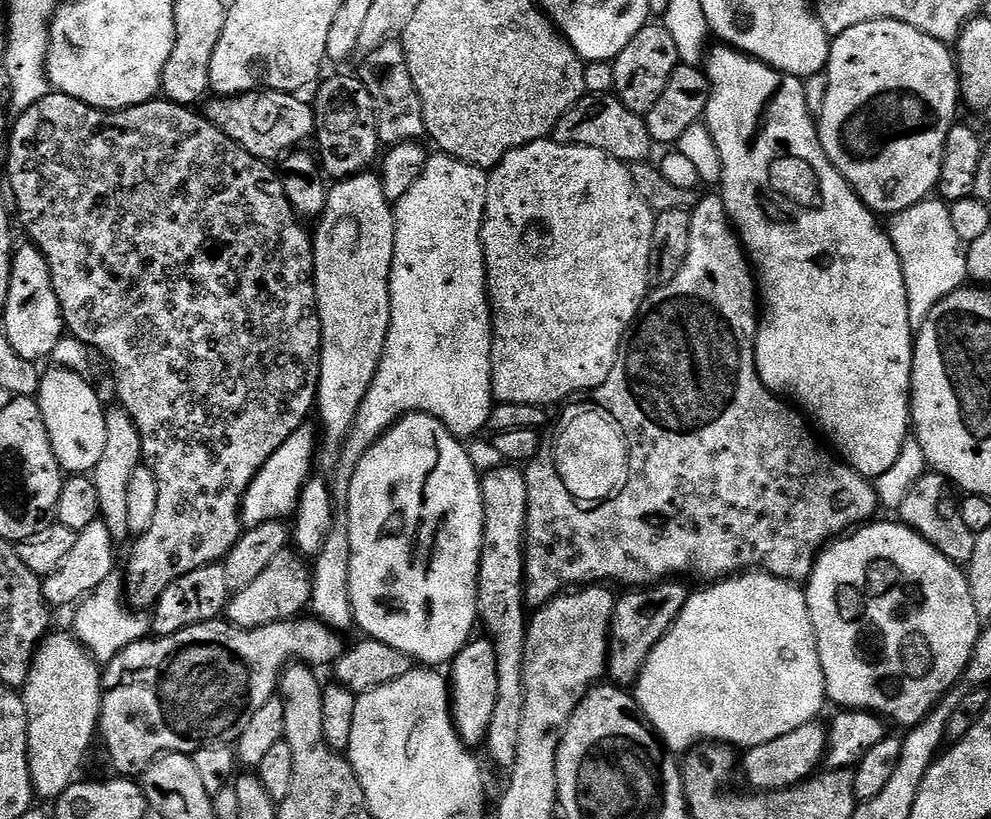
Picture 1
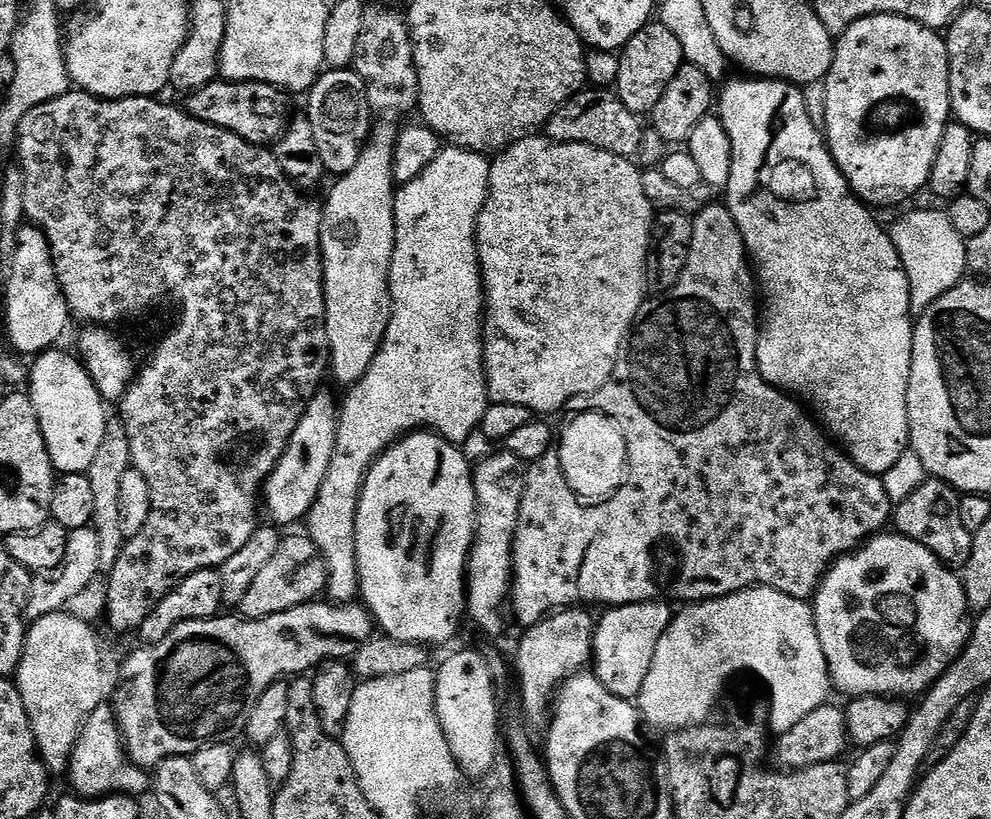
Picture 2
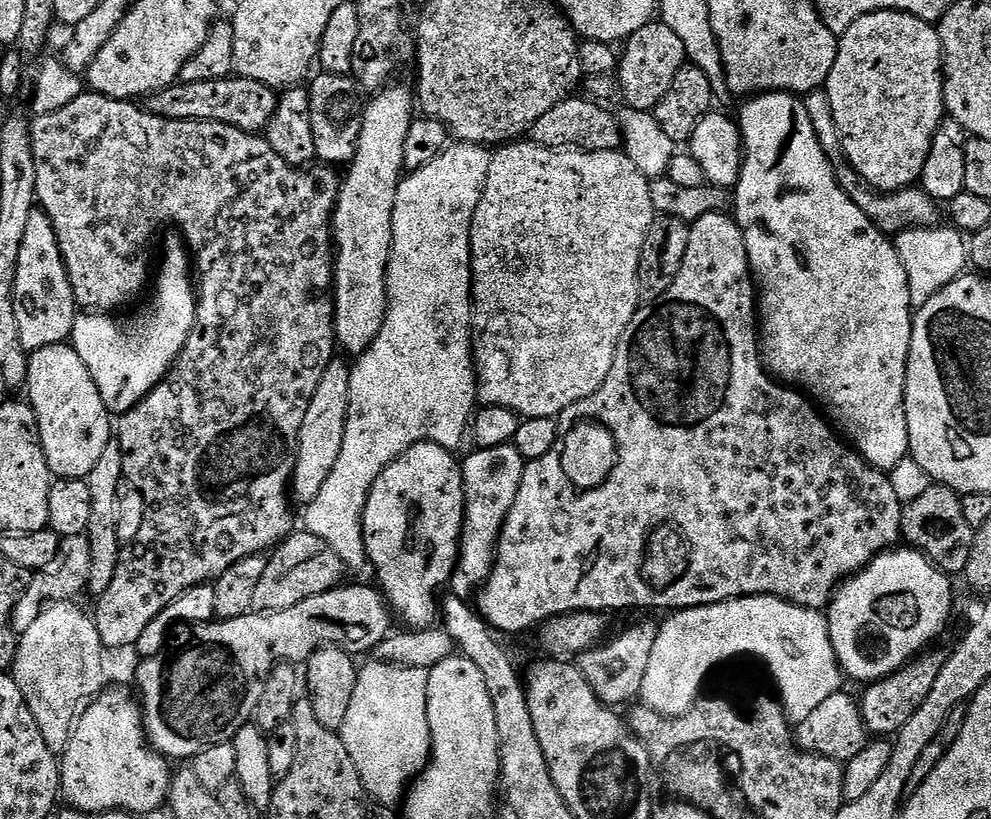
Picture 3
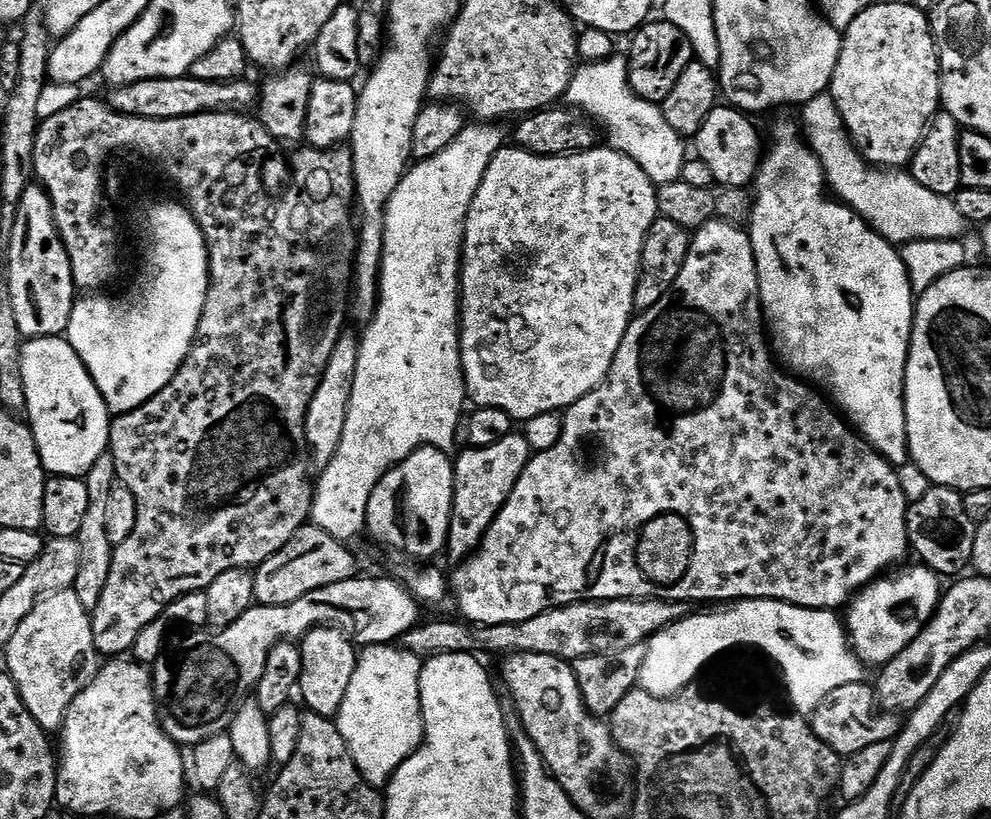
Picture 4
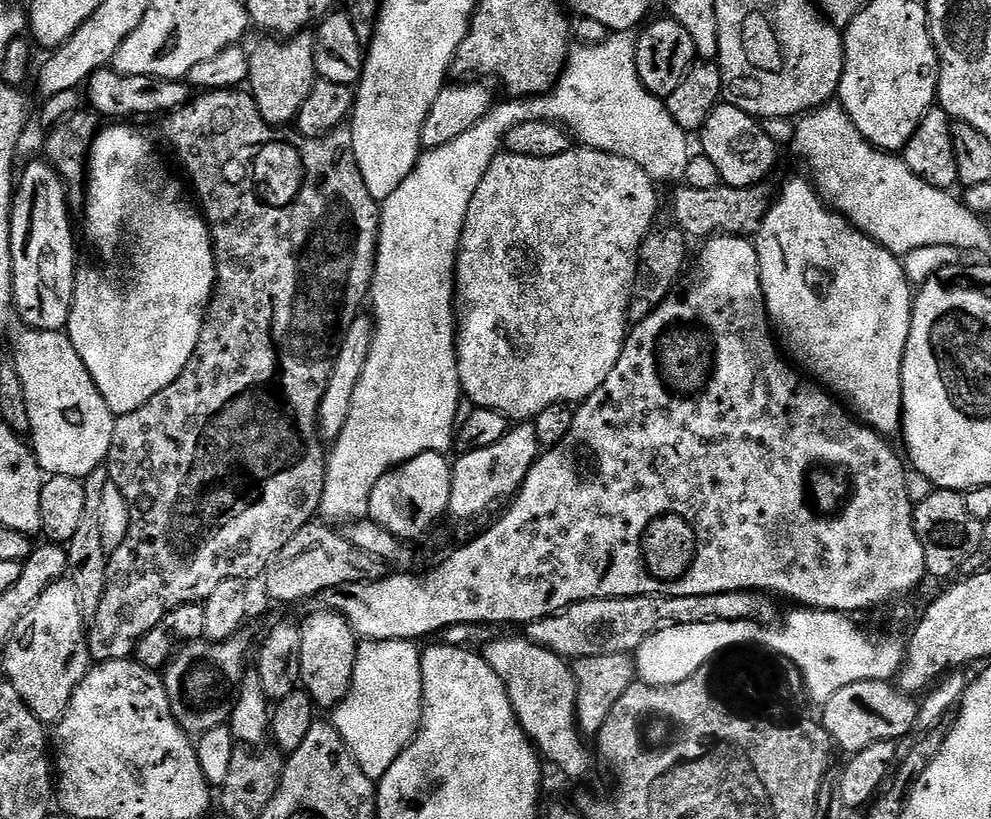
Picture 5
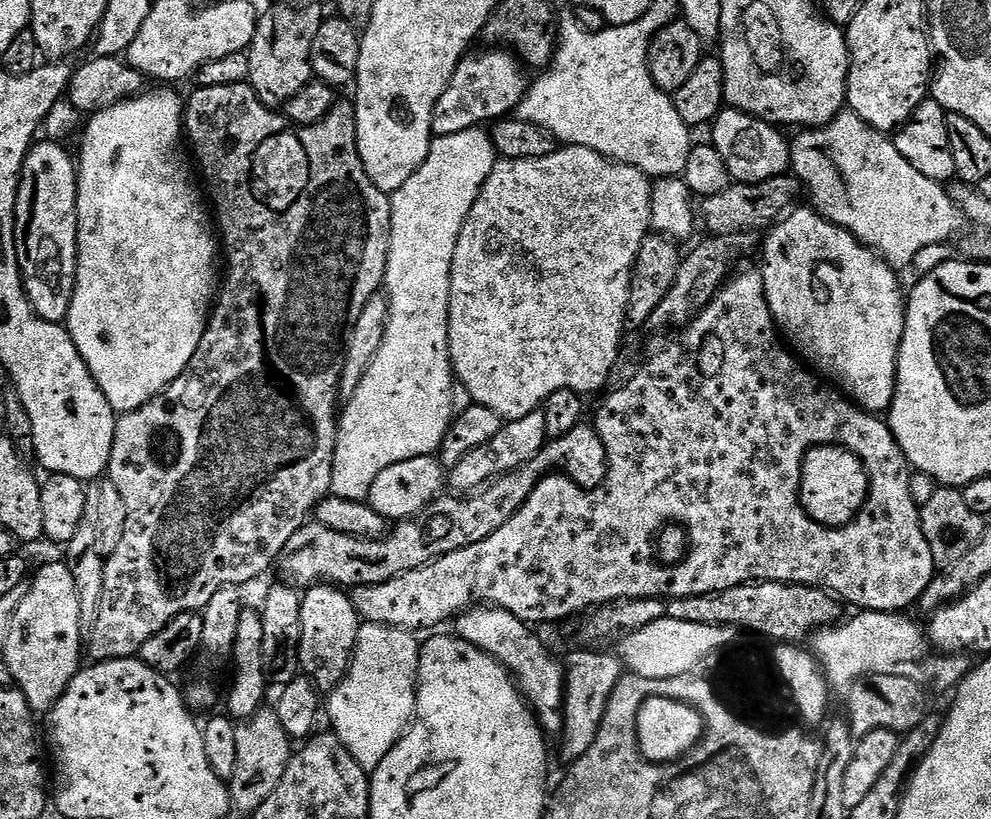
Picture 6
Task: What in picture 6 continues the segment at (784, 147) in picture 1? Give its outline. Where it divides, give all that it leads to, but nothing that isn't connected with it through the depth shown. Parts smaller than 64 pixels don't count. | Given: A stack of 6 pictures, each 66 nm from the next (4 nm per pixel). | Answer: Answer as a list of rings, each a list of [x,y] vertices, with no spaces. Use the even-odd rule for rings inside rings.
[[[811,207],[799,208],[789,212],[779,224],[773,224],[767,235],[763,237],[763,239],[765,238],[764,265],[762,265],[764,293],[768,299],[772,317],[776,320],[776,327],[782,333],[783,339],[794,349],[795,355],[802,358],[805,365],[815,369],[825,381],[835,385],[853,404],[858,404],[864,411],[873,414],[887,413],[888,407],[892,404],[893,392],[896,389],[896,359],[900,353],[900,339],[904,333],[904,310],[906,307],[905,293],[903,291],[900,293],[900,284],[896,281],[897,273],[891,264],[887,264],[872,249],[865,248],[856,235],[848,229],[830,223]]]

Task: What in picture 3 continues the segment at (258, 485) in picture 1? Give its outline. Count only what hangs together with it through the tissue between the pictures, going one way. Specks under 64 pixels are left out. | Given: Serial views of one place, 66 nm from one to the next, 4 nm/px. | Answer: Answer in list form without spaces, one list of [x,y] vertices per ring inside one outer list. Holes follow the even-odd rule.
[[[334,358],[322,372],[322,379],[314,390],[309,409],[302,420],[299,442],[293,459],[292,482],[290,492],[293,499],[306,506],[318,496],[319,490],[330,476],[345,438],[346,414],[349,410],[349,374],[351,367],[340,358]]]

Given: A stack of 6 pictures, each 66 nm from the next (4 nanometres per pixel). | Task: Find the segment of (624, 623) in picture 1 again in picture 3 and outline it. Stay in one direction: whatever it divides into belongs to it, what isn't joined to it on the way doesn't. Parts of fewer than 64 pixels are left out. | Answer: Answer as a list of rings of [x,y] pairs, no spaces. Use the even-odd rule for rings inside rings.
[[[644,620],[641,624],[626,629],[621,636],[613,635],[600,647],[580,653],[580,672],[586,682],[590,682],[590,690],[594,690],[601,702],[609,706],[621,706],[620,704],[626,703],[631,696],[640,696],[642,682],[646,682],[646,670],[650,666],[650,650],[654,650],[654,642],[659,633],[659,627],[655,623],[652,625],[650,621]]]

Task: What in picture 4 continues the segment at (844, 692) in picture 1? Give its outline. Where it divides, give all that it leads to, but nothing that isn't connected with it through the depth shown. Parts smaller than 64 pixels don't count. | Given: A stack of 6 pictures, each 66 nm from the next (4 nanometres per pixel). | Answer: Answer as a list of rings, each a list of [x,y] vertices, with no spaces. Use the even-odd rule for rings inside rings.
[[[923,566],[905,567],[905,572],[885,575],[860,589],[847,605],[846,633],[856,657],[865,665],[890,663],[918,634],[936,612],[942,595],[941,577]]]

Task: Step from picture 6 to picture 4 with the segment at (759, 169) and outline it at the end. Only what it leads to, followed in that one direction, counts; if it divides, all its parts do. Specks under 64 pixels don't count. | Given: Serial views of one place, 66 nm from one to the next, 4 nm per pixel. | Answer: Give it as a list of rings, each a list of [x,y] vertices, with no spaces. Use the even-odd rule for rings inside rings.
[[[718,106],[702,122],[702,130],[694,137],[695,155],[706,162],[715,183],[731,188],[747,189],[756,179],[762,159],[762,144],[760,148],[760,132],[751,124],[749,117],[739,108]]]

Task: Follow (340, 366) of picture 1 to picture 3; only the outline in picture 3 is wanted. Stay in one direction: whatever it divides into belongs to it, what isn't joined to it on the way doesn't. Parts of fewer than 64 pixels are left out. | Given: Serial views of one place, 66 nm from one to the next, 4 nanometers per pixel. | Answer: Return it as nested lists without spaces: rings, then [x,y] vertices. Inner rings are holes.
[[[389,86],[373,95],[365,103],[362,118],[362,134],[358,138],[358,150],[352,163],[343,173],[336,209],[332,211],[332,242],[334,245],[334,307],[332,317],[336,327],[336,343],[341,349],[359,358],[378,338],[382,322],[388,313],[388,259],[392,249],[392,219],[394,198],[405,171],[402,149],[406,146],[406,134],[414,119],[414,96],[404,88]]]

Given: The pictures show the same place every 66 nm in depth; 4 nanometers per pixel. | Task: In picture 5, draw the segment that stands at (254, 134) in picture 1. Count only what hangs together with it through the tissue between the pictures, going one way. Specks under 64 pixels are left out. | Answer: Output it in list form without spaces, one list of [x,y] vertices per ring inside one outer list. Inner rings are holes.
[[[109,66],[100,68],[89,78],[86,91],[86,104],[91,111],[95,112],[97,117],[107,119],[112,122],[128,122],[133,118],[131,116],[160,116],[177,112],[183,108],[190,99],[190,89],[184,80],[167,80],[166,78],[154,78],[146,74],[122,74],[116,71],[115,67]]]

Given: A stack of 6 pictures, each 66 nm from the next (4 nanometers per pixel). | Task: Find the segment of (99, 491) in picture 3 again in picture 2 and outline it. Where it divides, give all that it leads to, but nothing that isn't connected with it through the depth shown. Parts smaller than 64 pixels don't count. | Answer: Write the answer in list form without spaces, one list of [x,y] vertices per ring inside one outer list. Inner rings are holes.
[[[119,422],[109,423],[106,430],[106,438],[94,462],[90,462],[86,475],[90,478],[90,490],[94,490],[94,518],[90,527],[95,530],[98,538],[98,554],[100,555],[100,567],[111,570],[114,562],[118,562],[118,554],[124,549],[124,523],[122,522],[122,474],[126,474],[132,468],[130,458],[130,444],[126,438],[126,430]]]

